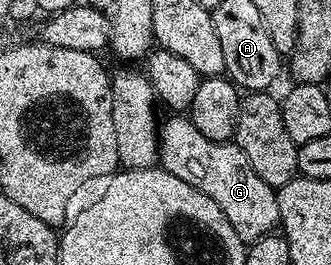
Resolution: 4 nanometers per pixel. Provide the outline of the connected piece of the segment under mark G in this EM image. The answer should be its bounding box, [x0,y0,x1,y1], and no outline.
[159,114,281,242]

